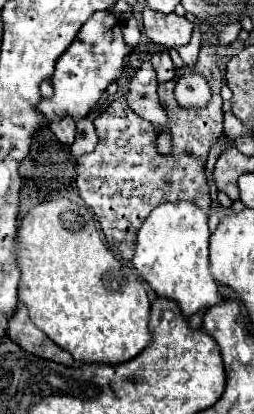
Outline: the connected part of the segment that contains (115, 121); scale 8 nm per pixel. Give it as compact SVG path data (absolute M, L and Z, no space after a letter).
M203 47L195 65L195 71L203 71L203 77L211 81L211 103L199 109L183 109L177 101L175 101L175 81L165 81L159 83L159 99L161 105L169 117L169 131L171 131L171 157L161 157L161 153L157 151L157 127L153 123L147 123L143 119L139 119L127 105L125 97L123 101L111 101L111 105L107 107L105 113L101 113L93 123L99 135L99 143L95 147L93 153L87 153L83 157L77 157L77 191L81 195L81 199L95 211L95 217L105 233L105 239L109 243L109 247L121 255L123 259L131 259L133 257L133 249L135 249L135 239L137 239L137 231L143 223L143 219L147 219L147 215L151 213L151 209L155 209L161 203L167 201L193 201L197 207L201 207L205 213L209 211L211 199L207 193L207 181L205 181L205 163L209 157L209 149L223 137L223 111L221 111L221 95L219 89L223 85L223 73L215 61L215 55L211 51L211 47Z

